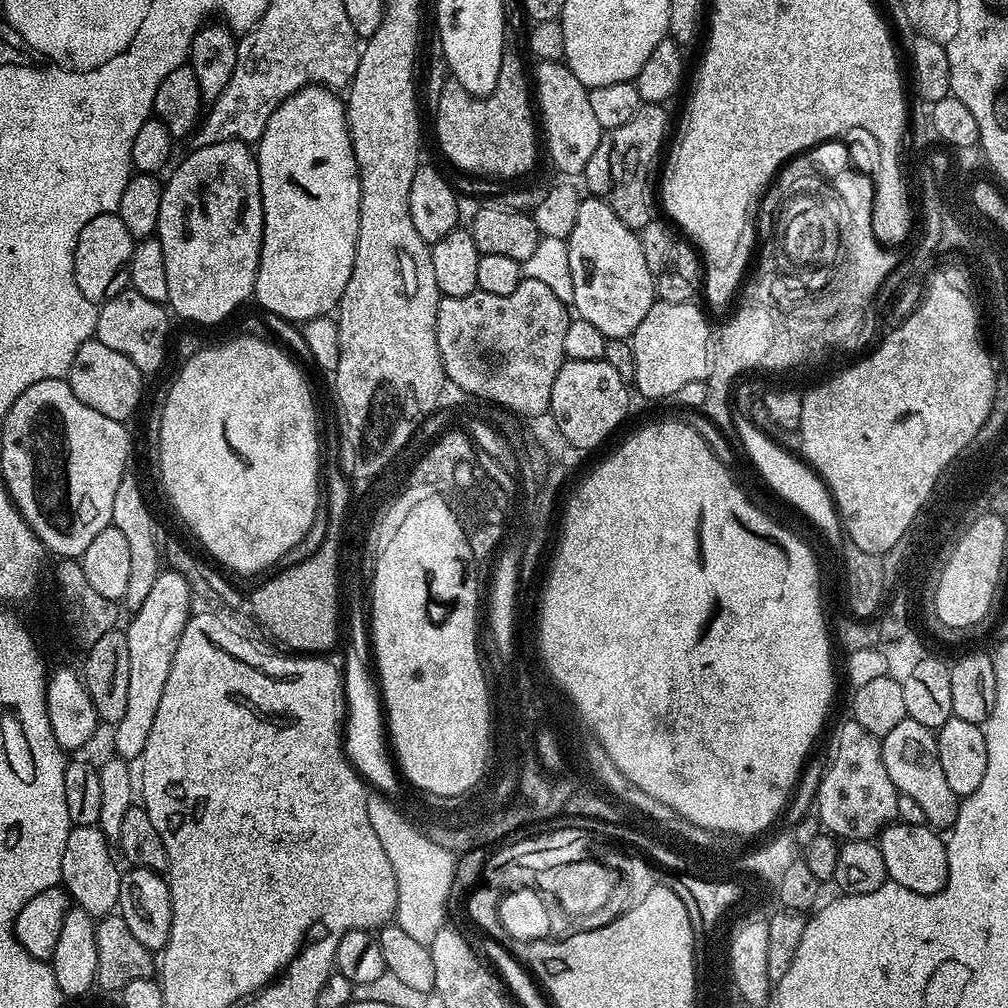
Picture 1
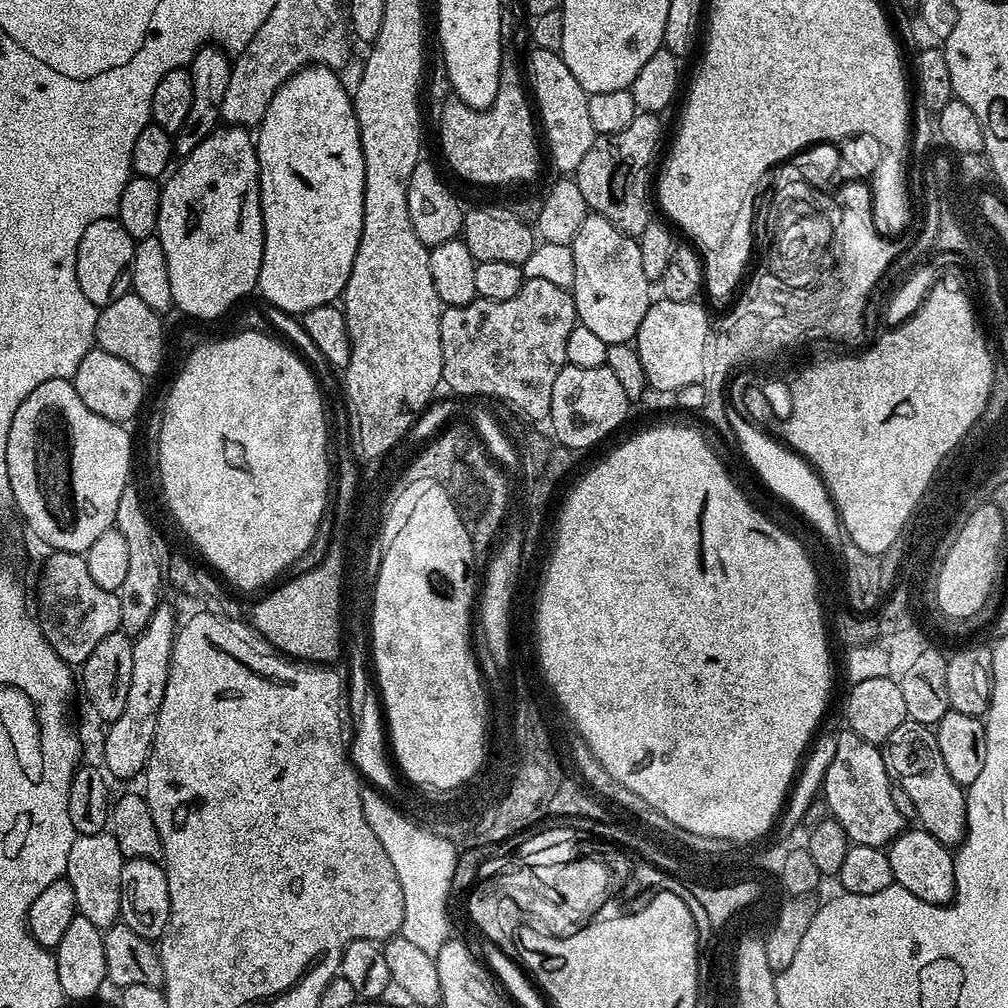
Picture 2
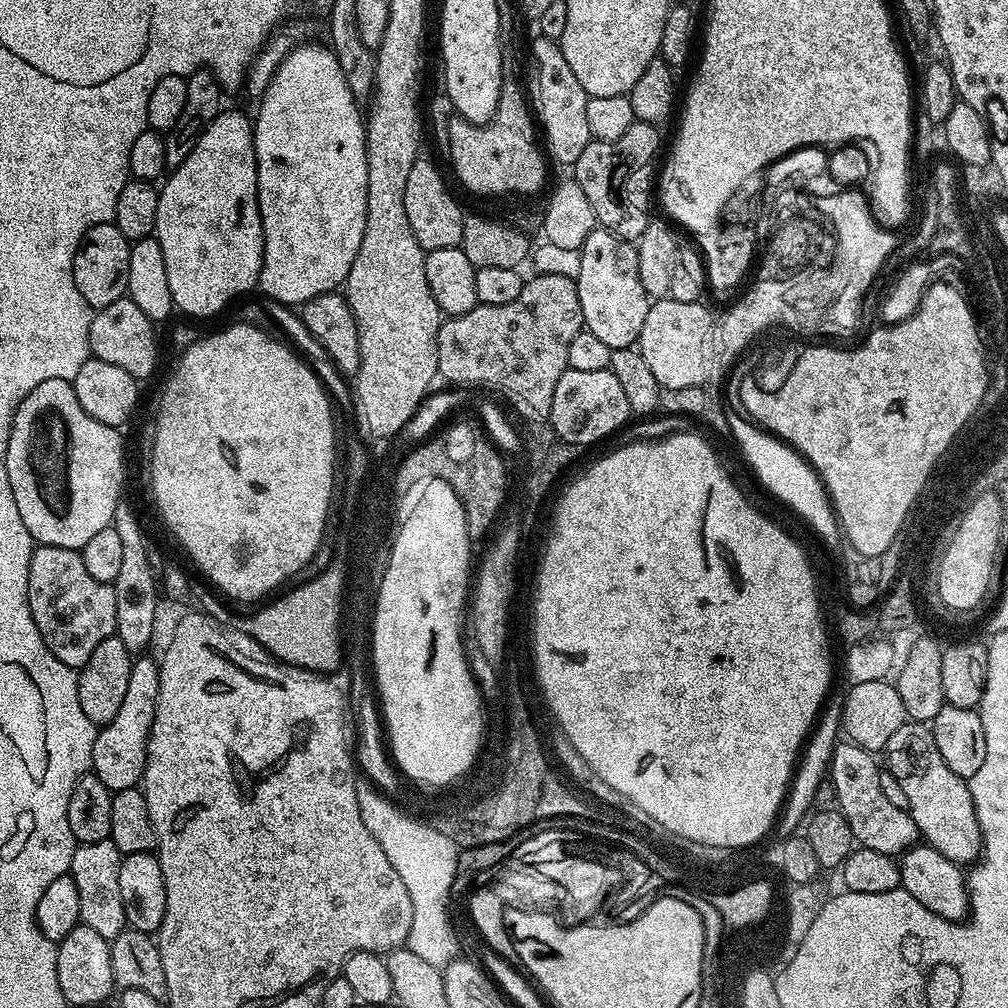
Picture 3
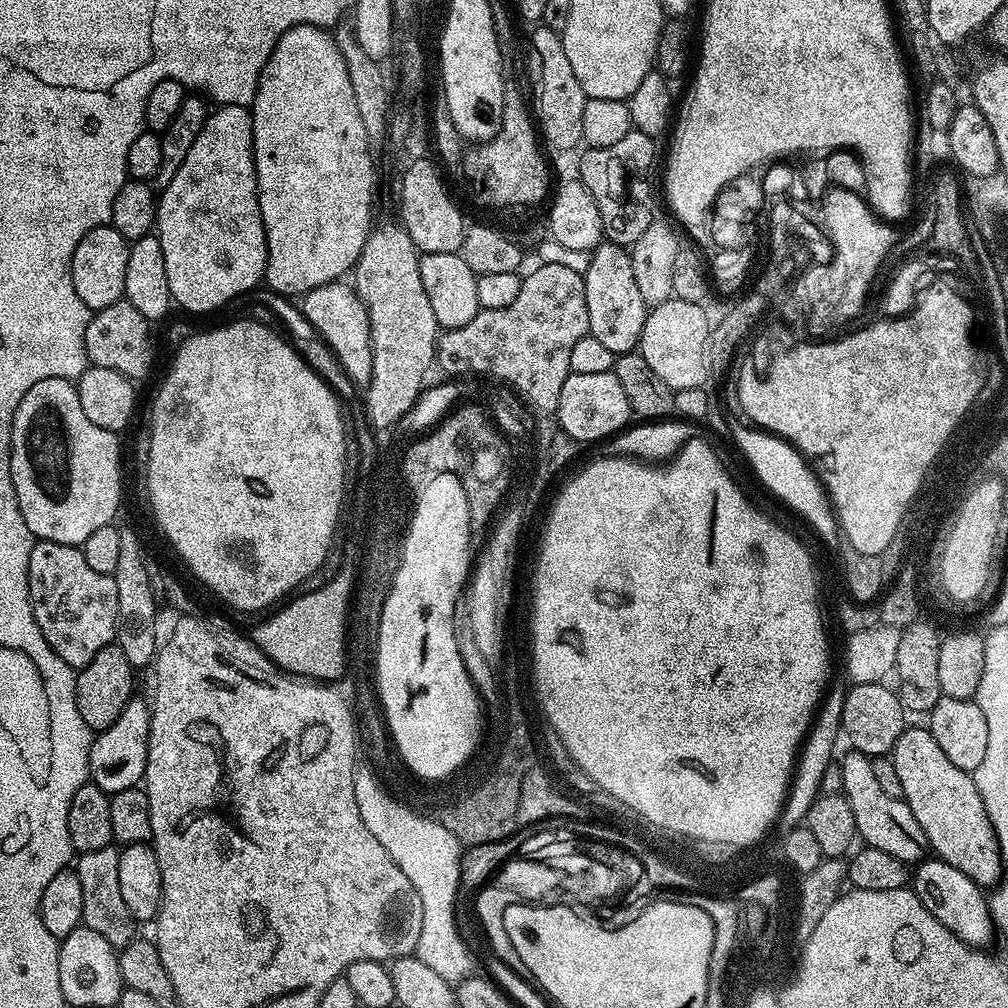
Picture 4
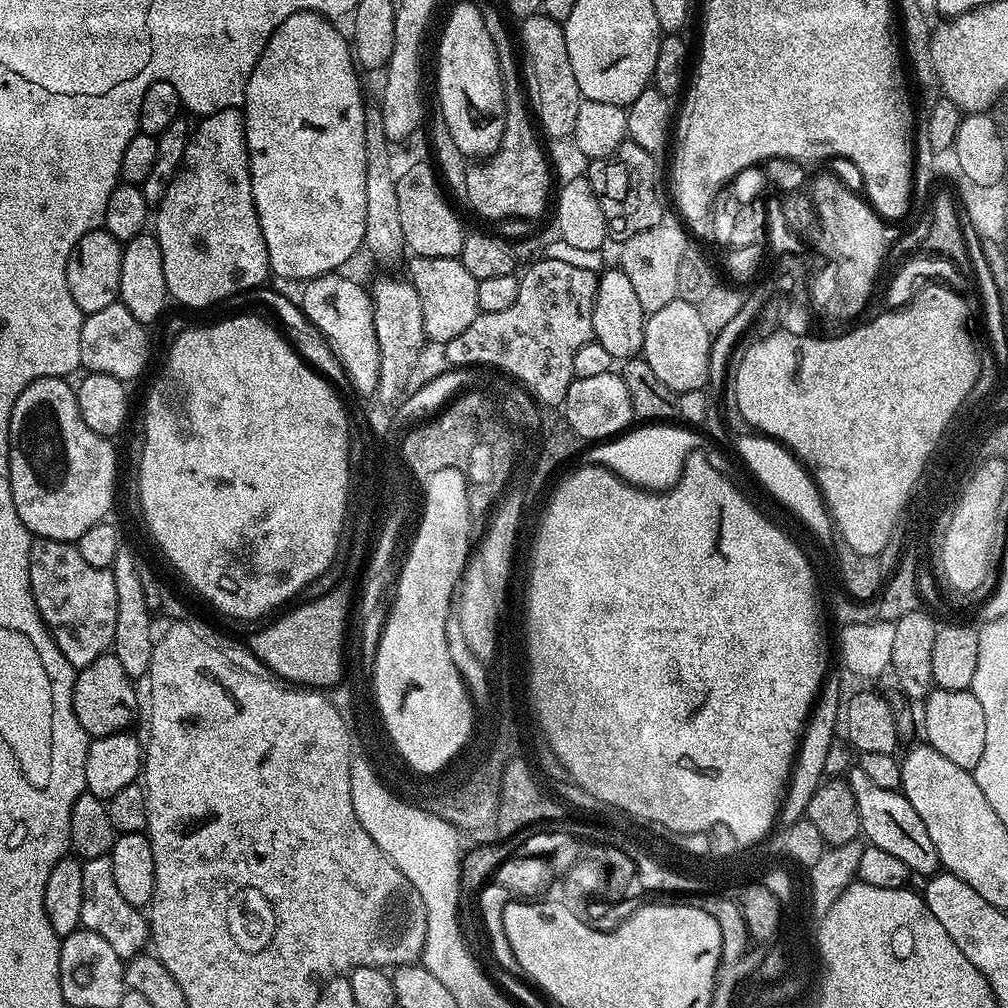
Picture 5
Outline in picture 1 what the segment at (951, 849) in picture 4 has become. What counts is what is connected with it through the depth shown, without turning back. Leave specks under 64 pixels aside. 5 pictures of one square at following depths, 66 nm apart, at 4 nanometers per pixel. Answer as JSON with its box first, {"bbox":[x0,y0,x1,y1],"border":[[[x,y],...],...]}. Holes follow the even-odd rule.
{"bbox":[880,720,960,830],"border":[[[903,720],[880,740],[882,762],[886,762],[886,774],[894,782],[897,792],[910,795],[922,806],[927,823],[936,830],[951,829],[960,809],[960,800],[950,790],[942,761],[938,759],[938,746],[933,729],[922,726],[913,720]]]}

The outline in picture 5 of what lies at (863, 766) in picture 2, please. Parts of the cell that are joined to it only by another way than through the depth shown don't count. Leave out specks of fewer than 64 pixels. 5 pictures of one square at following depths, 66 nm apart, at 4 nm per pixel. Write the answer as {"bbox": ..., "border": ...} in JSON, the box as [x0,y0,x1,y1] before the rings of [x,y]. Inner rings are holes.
{"bbox":[846,766,941,878],"border":[[[858,766],[847,773],[846,779],[854,794],[854,802],[858,802],[858,818],[863,839],[871,847],[896,855],[901,862],[906,862],[909,873],[916,875],[917,872],[920,878],[934,876],[941,871],[938,850],[934,850],[934,842],[930,842],[930,834],[926,834],[926,825],[922,818],[918,818],[918,810],[910,806],[903,792],[876,786]]]}

